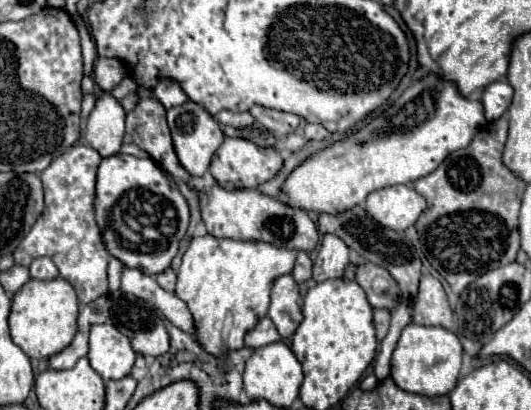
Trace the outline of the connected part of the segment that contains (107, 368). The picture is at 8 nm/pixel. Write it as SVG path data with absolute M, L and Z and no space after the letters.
M111 323L93 325L89 337L89 361L91 367L105 379L123 379L131 373L137 353L131 341L123 337Z

